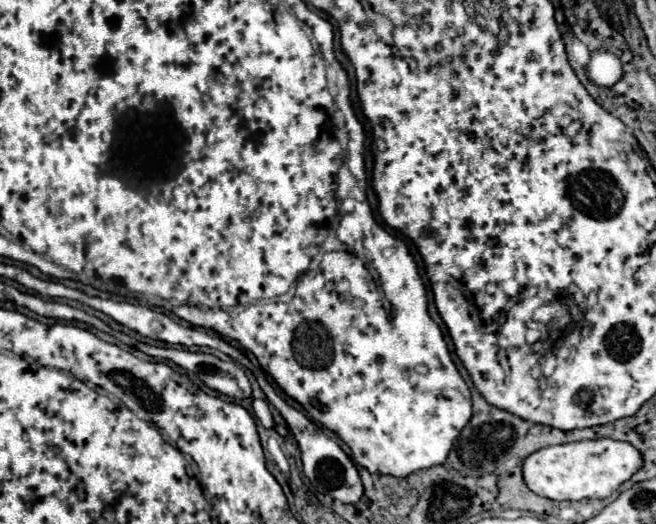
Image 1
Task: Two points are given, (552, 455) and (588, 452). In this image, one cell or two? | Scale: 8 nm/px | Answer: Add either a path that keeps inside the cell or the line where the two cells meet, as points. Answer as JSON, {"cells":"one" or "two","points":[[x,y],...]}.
{"cells":"one","points":[[568,451]]}

